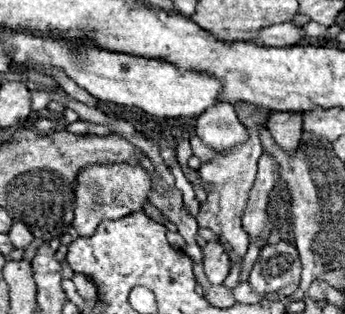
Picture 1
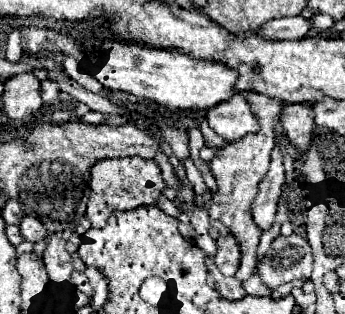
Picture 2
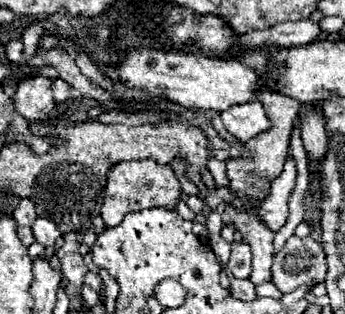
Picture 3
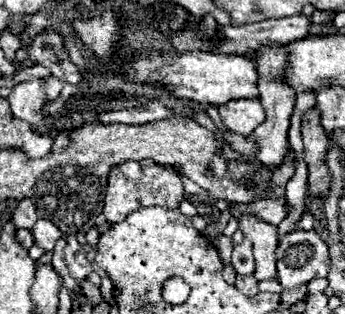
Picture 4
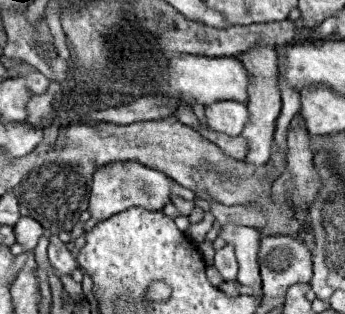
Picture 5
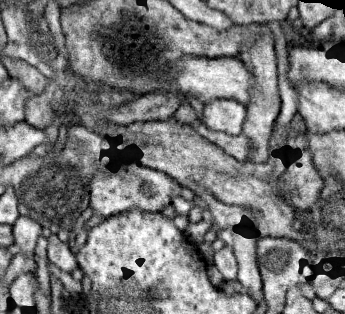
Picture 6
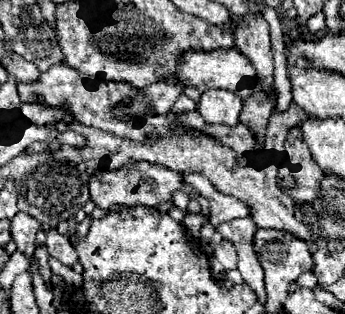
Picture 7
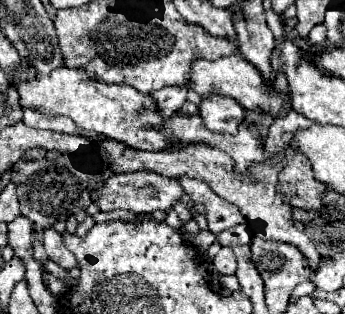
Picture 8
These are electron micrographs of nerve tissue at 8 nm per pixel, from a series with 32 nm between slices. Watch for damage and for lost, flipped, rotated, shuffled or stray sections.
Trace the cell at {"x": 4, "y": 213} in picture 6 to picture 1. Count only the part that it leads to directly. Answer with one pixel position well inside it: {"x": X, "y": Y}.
{"x": 2, "y": 222}

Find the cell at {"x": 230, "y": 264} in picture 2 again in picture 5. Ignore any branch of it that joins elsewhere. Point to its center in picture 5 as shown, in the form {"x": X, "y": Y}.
{"x": 226, "y": 262}

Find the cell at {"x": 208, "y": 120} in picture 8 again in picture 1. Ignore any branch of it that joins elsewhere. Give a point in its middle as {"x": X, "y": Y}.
{"x": 219, "y": 127}

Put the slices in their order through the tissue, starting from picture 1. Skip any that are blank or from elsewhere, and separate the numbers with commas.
1, 2, 3, 4, 5, 6, 7, 8

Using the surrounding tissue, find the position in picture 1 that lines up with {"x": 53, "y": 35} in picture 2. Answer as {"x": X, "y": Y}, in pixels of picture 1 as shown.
{"x": 41, "y": 43}

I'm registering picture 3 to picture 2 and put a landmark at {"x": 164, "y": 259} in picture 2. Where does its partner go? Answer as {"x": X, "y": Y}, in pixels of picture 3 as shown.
{"x": 178, "y": 261}

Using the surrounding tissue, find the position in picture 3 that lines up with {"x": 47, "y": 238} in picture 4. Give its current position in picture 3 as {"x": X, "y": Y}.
{"x": 45, "y": 236}

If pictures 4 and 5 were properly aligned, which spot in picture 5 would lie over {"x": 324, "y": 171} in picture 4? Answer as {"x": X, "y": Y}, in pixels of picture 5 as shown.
{"x": 309, "y": 176}

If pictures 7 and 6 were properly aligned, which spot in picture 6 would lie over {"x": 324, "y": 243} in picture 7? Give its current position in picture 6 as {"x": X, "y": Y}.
{"x": 324, "y": 253}

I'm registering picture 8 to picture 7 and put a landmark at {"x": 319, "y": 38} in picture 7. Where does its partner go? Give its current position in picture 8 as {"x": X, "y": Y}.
{"x": 323, "y": 48}

